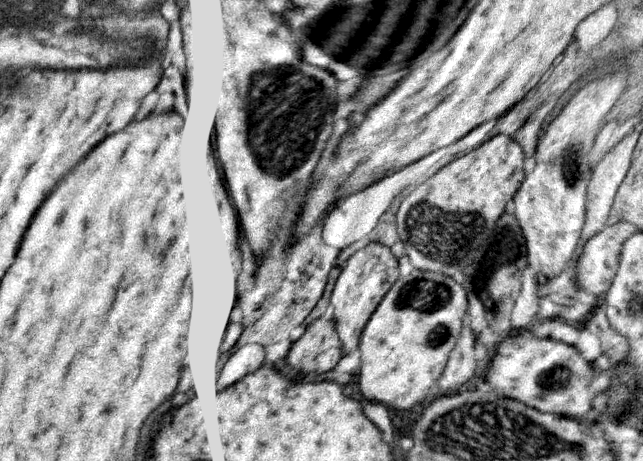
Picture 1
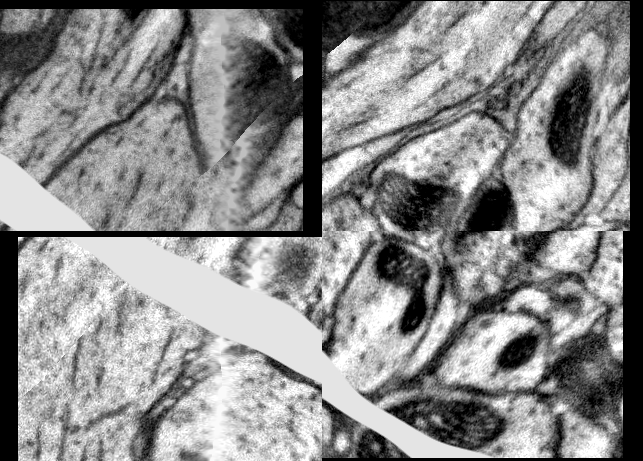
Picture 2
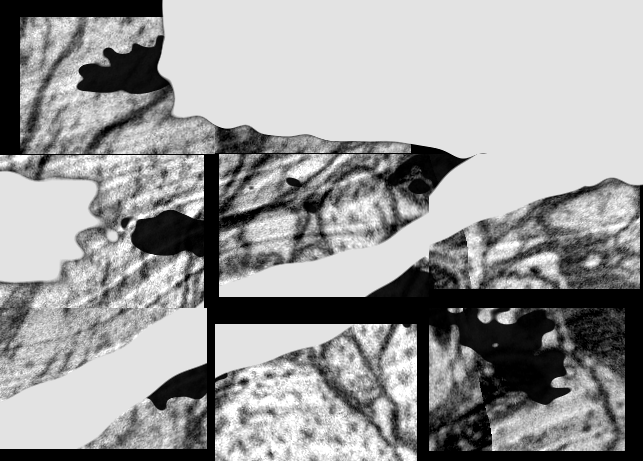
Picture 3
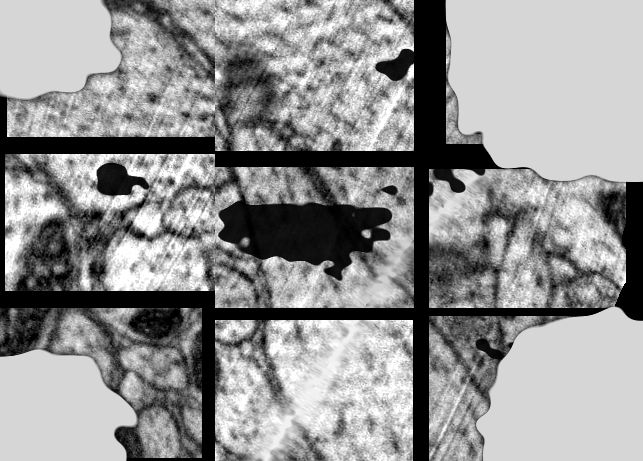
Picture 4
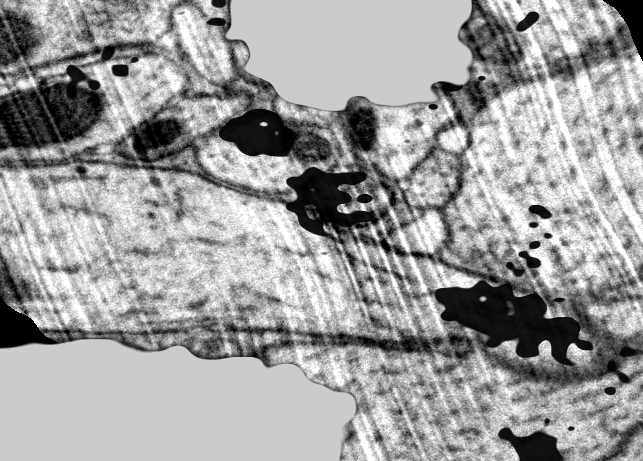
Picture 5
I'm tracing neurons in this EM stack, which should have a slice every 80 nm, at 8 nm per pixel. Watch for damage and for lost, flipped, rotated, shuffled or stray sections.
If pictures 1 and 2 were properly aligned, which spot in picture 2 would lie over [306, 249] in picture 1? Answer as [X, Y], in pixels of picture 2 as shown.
[278, 209]

